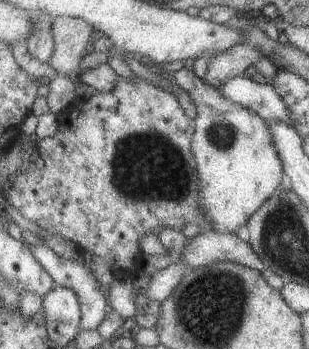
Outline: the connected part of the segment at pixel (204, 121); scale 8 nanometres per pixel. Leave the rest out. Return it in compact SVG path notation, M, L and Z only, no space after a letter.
M188 63L174 75L179 86L185 89L198 105L197 132L193 149L202 178L202 208L206 210L213 229L236 234L242 226L249 224L251 216L258 213L280 187L288 183L284 159L276 146L271 121L262 118L258 112L250 110L247 106L236 104L232 98L222 94L220 88L212 86L205 78L196 74L192 63Z

